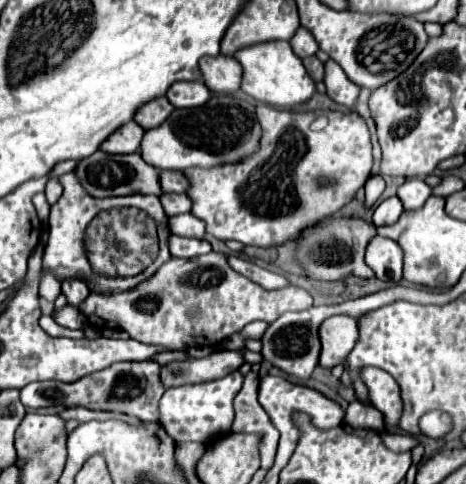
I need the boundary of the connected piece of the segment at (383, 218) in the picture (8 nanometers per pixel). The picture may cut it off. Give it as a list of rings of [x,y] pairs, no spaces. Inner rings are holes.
[[[389,197],[385,201],[381,201],[373,213],[373,223],[377,227],[381,225],[391,225],[399,219],[399,215],[403,213],[403,205],[399,201],[399,197]]]

